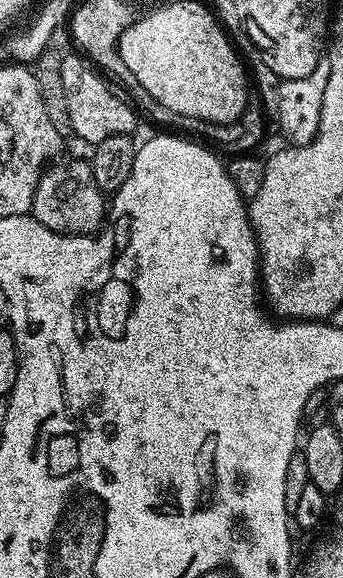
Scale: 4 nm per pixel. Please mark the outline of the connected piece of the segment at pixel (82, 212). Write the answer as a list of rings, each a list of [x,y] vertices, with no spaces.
[[[86,158],[71,159],[68,163],[55,161],[44,170],[37,189],[33,193],[30,214],[45,229],[53,229],[62,235],[89,235],[104,226],[108,200],[100,191]]]

